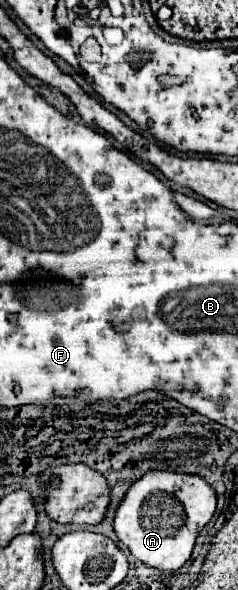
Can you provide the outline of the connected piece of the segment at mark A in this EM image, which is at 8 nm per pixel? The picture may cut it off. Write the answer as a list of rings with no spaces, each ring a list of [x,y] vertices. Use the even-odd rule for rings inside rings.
[[[150,471],[134,481],[114,517],[114,531],[130,553],[162,571],[180,569],[192,555],[196,535],[212,519],[216,509],[214,489],[198,475]]]

